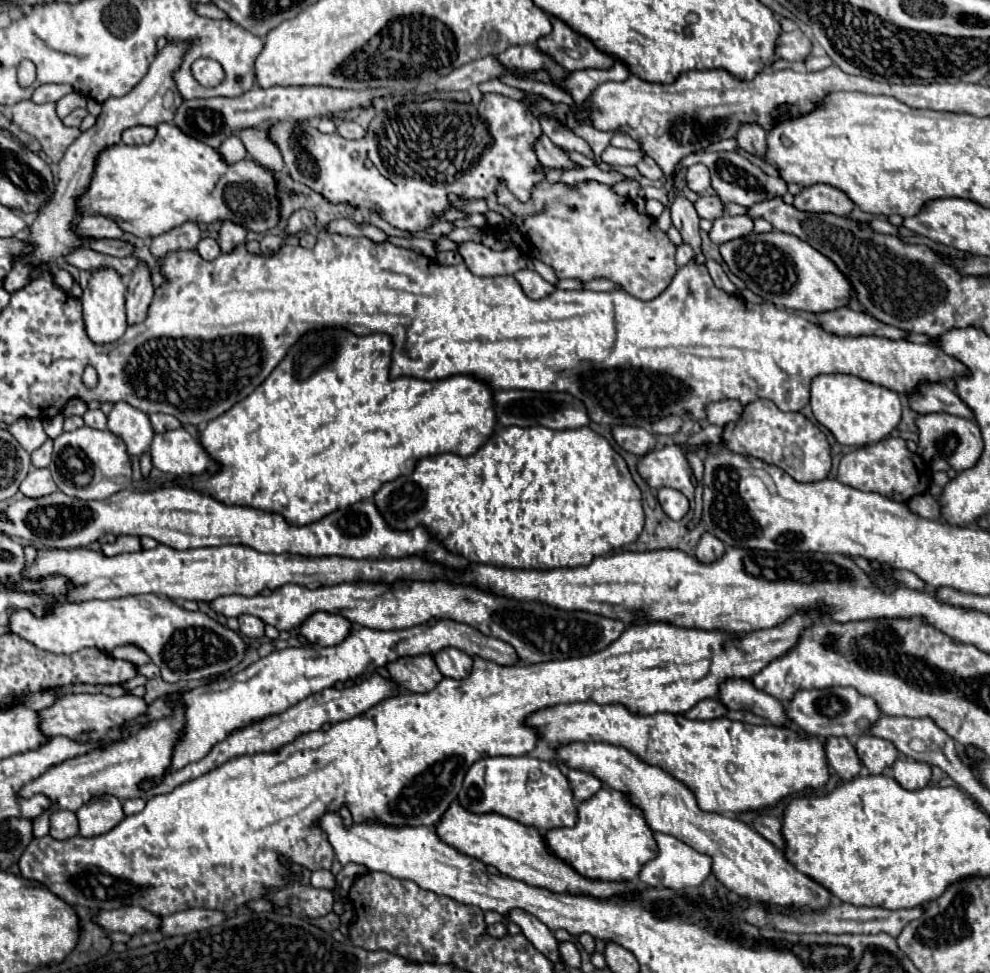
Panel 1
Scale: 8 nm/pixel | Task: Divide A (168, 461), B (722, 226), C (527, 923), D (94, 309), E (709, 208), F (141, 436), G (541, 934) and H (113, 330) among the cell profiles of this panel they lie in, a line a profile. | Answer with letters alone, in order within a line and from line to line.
A
B
C G
D H
E
F

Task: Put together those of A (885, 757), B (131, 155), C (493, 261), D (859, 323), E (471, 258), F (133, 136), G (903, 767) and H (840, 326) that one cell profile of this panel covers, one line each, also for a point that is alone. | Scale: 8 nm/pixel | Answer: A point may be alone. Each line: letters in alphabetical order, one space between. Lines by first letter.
A
B
C E
D H
F
G

